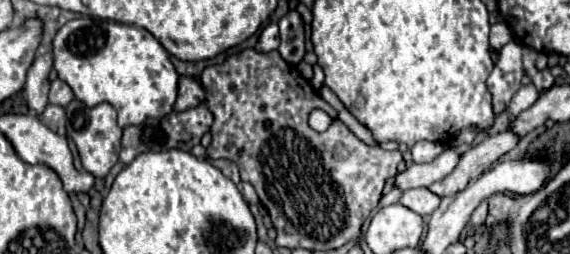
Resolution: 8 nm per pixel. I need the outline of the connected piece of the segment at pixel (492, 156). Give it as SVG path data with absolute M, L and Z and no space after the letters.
M505 128L503 132L489 136L487 140L483 140L481 144L465 152L461 156L459 166L447 178L431 184L429 190L441 198L461 192L471 180L479 178L479 174L489 170L493 162L497 162L503 154L513 150L517 142L519 142L519 136L511 128Z

